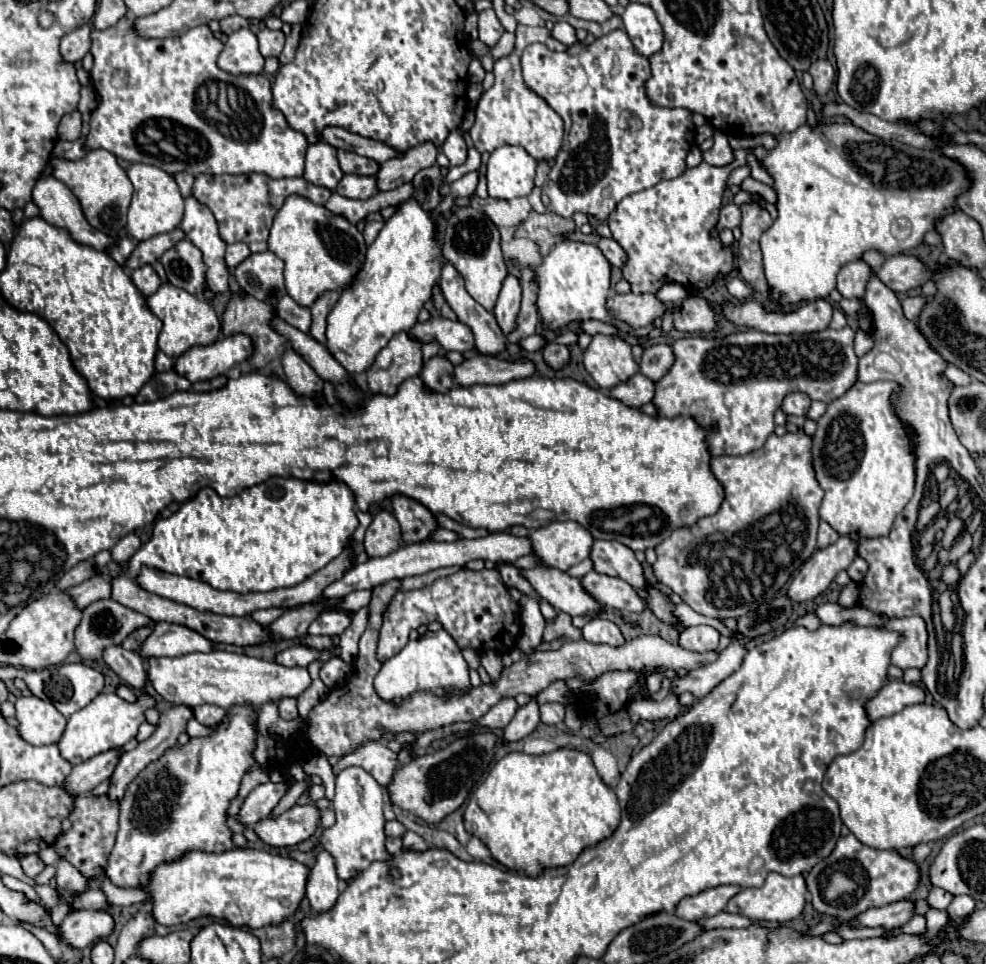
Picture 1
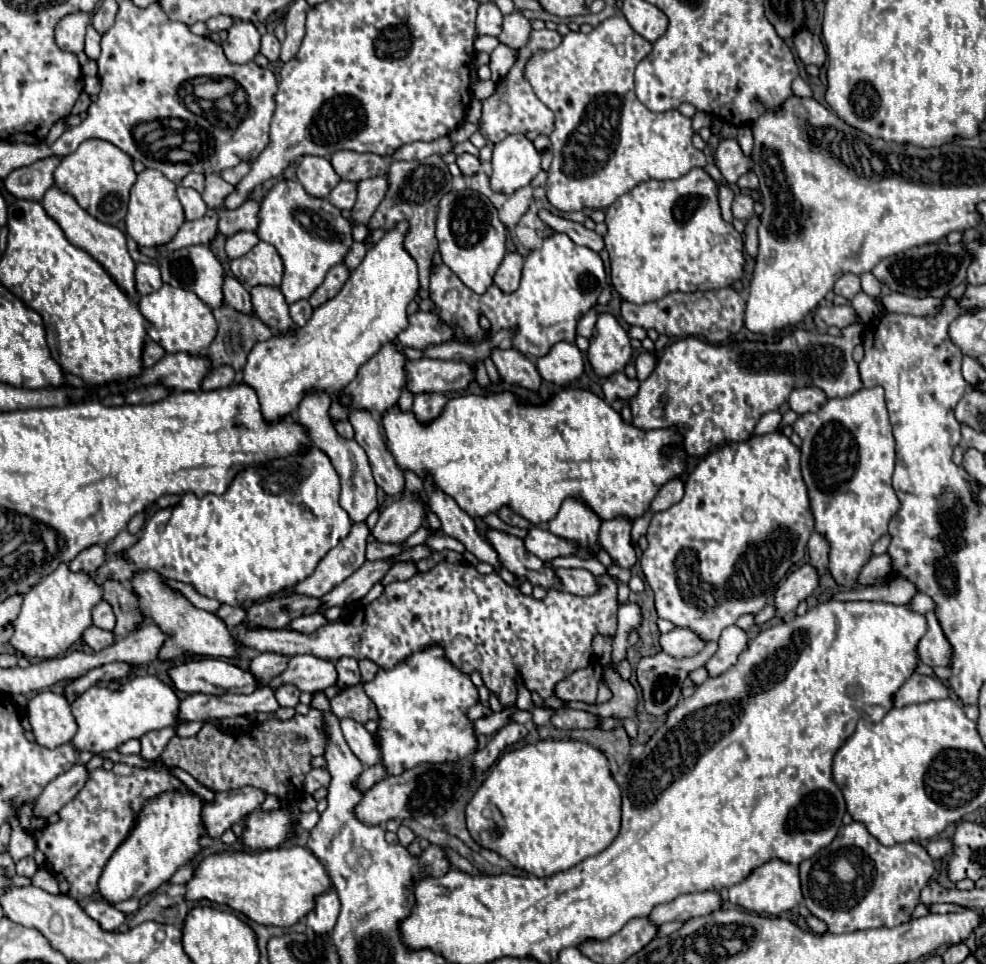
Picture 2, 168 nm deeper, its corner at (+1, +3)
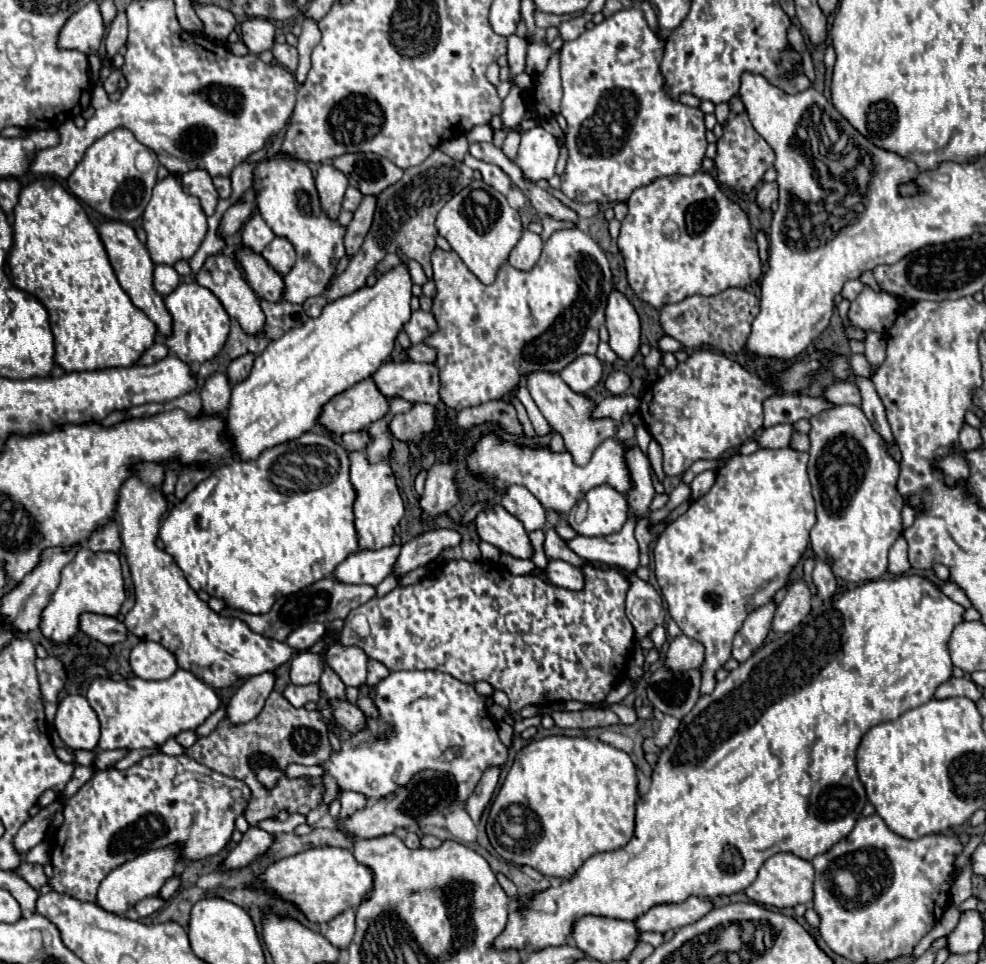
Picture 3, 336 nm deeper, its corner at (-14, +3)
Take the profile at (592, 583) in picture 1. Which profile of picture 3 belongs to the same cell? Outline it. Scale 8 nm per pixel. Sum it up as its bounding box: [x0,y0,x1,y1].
[546,560,584,592]

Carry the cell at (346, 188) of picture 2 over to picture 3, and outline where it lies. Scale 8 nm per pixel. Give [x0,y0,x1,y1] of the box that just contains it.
[342,188,364,212]

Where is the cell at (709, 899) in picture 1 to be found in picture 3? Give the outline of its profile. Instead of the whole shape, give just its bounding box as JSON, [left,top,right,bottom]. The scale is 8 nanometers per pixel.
[636,896,714,932]

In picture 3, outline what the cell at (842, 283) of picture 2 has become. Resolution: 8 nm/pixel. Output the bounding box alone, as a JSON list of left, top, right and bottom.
[842,280,864,302]

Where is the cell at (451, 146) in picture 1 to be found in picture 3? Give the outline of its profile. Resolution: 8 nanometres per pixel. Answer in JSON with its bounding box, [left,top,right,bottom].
[464,156,510,194]

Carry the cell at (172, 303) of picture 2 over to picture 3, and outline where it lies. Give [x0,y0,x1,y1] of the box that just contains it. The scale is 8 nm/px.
[164,282,230,362]

